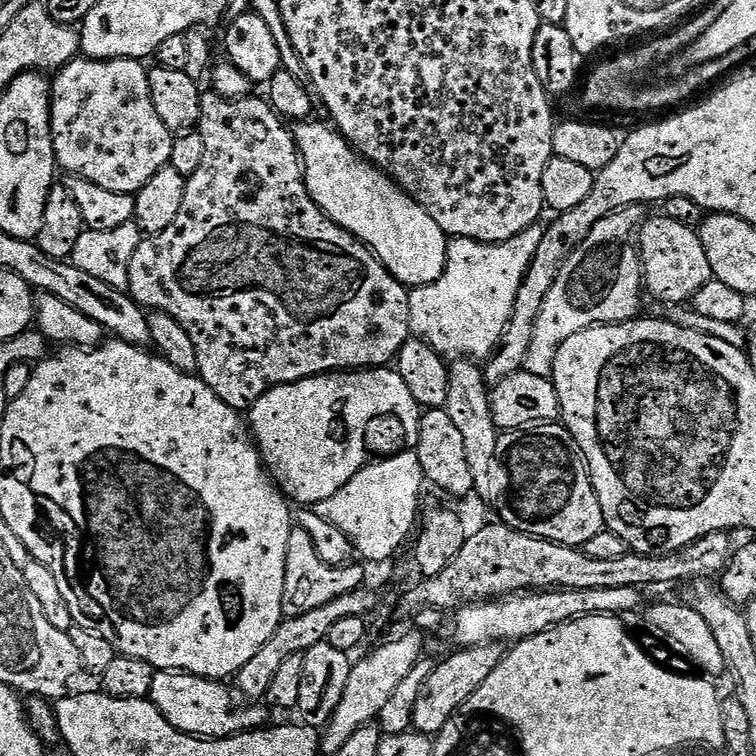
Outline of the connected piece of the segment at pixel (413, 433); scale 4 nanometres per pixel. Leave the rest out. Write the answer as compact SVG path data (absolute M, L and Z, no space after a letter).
M385 366L324 372L320 376L271 388L252 404L246 419L256 447L260 449L260 459L280 491L289 501L297 500L297 505L315 506L338 494L354 474L364 469L370 457L387 458L415 449L420 437L421 415L420 404L414 402L414 394L410 394L400 373L395 367Z

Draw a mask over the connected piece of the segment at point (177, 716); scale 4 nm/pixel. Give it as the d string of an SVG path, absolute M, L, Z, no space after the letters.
M157 670L150 699L154 706L158 706L162 718L170 722L170 726L191 736L199 736L201 740L221 740L227 736L235 736L238 732L251 732L265 727L269 723L269 709L256 702L235 704L232 701L233 689L228 689L228 686L218 680L208 680L205 676Z

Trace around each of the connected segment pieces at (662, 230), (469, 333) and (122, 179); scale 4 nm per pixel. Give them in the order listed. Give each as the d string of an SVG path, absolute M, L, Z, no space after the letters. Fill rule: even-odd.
M663 214L645 219L638 237L640 261L644 264L644 287L647 295L657 296L668 304L691 301L708 280L713 279L706 250L702 250L700 233L695 228L681 226L674 218Z
M533 226L501 244L483 244L477 240L459 238L449 239L448 261L442 278L438 278L438 282L433 284L409 291L413 333L448 358L491 357L492 351L496 349L496 343L500 341L500 336L508 324L508 319L512 316L516 295L538 250L540 233L541 229Z
M77 58L70 61L66 67L55 73L52 85L52 141L56 151L56 162L65 173L81 176L86 182L94 182L94 186L103 186L105 190L114 190L118 194L135 194L158 174L158 170L169 167L172 163L172 142L174 134L158 118L158 110L154 110L154 102L150 98L150 82L148 68L138 60L89 60Z

